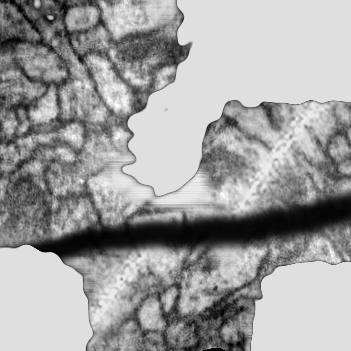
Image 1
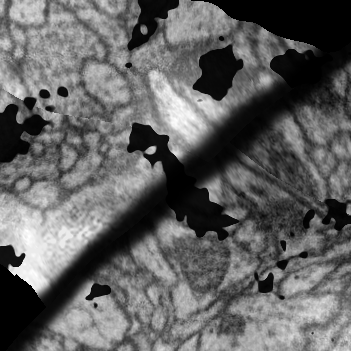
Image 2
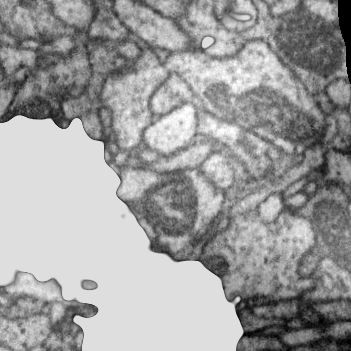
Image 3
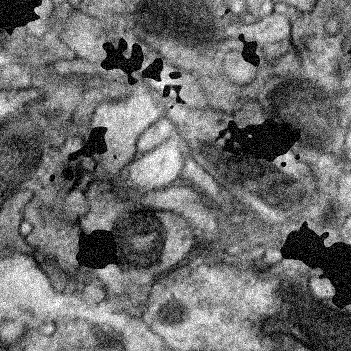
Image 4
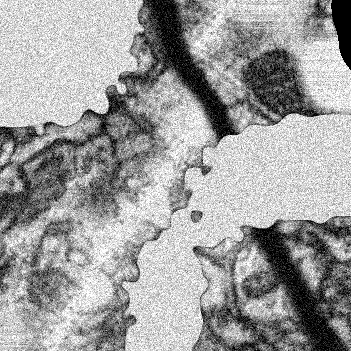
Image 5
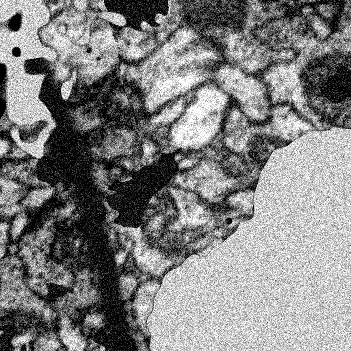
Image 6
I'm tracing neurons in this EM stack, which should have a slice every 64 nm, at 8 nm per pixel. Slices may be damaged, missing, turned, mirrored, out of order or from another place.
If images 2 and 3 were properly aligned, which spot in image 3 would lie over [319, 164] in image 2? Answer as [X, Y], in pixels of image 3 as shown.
[308, 105]

